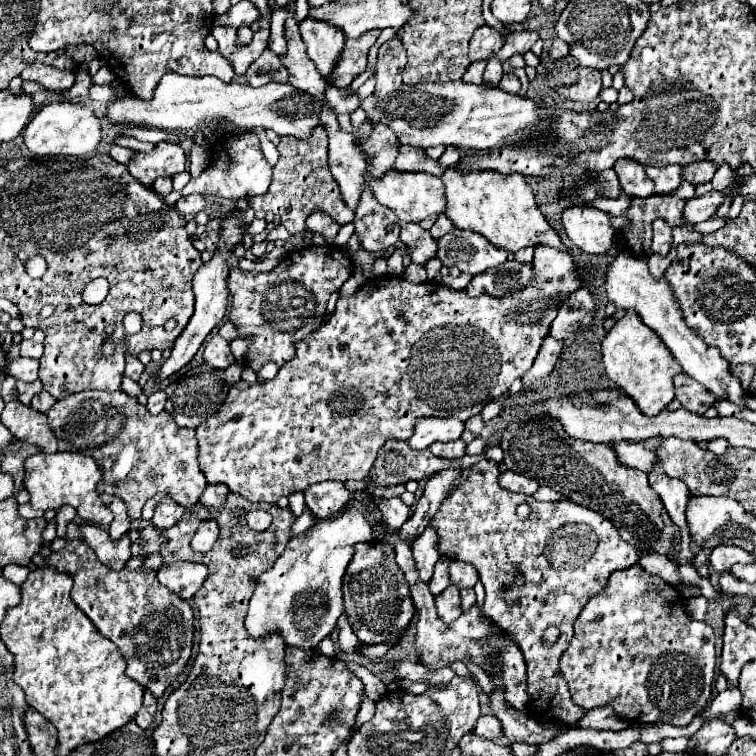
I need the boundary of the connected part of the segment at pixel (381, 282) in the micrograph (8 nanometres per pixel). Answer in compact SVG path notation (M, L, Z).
M536 245L534 249L534 277L528 287L524 287L518 295L496 299L490 295L470 297L466 291L454 291L448 287L442 287L438 283L426 281L426 283L408 283L402 277L372 277L368 279L356 293L340 297L336 303L334 313L328 321L324 321L316 331L312 331L306 339L296 345L296 355L288 363L284 363L278 371L278 375L272 381L254 383L248 385L244 381L238 381L230 387L228 397L224 405L208 417L204 423L196 427L196 439L198 439L198 463L202 473L206 475L208 483L224 483L230 487L230 491L240 493L244 499L254 503L276 503L280 497L288 497L296 491L304 491L308 485L318 481L346 481L346 479L366 479L368 469L372 467L372 461L376 459L376 453L380 445L388 439L402 439L406 441L412 435L412 425L416 417L458 417L460 421L466 421L472 415L478 415L482 405L488 401L504 395L514 379L522 377L534 363L538 349L548 335L548 325L552 323L552 317L556 317L556 309L560 307L560 301L568 297L568 293L580 289L582 281L578 279L578 267L572 263L572 255L566 251L558 251L550 245Z

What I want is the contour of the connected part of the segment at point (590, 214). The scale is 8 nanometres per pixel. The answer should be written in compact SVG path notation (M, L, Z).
M568 207L562 213L562 225L574 245L586 253L604 255L614 243L614 229L608 213L592 207Z

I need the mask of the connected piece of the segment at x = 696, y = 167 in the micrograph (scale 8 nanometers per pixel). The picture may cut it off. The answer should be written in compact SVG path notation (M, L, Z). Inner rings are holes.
M694 161L692 165L684 167L684 179L698 185L698 183L708 183L712 181L716 171L716 165L712 161Z

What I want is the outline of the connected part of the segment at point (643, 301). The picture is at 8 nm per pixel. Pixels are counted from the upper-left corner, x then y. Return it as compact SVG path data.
M620 253L604 271L604 289L610 303L614 303L618 309L636 309L638 315L644 319L644 323L654 329L664 345L672 351L676 361L682 365L684 373L696 379L700 385L704 385L712 395L724 397L726 401L744 407L746 403L746 391L740 383L740 379L732 373L730 363L720 355L716 347L706 345L698 339L698 335L684 325L684 319L680 315L680 307L676 305L672 291L668 289L668 283L664 279L656 281L648 273L646 261L640 261L638 257L632 257L630 253Z

